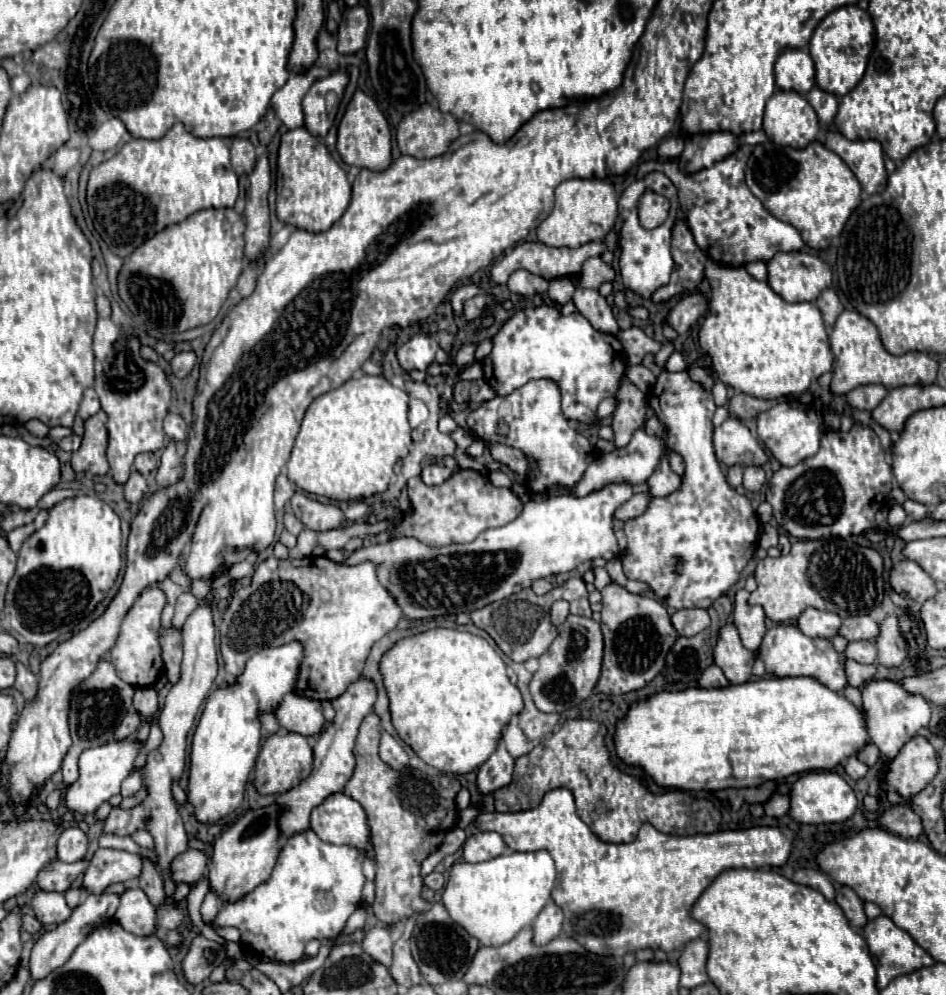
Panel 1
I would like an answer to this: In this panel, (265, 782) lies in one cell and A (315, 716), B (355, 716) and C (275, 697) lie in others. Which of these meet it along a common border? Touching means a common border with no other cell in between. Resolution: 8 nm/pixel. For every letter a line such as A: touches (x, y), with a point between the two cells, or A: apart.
A: touches (296, 733)
B: touches (305, 777)
C: touches (255, 759)

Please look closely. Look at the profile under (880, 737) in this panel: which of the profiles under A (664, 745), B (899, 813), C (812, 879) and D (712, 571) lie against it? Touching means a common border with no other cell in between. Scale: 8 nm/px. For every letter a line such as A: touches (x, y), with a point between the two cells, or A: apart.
A: touches (867, 724)
B: apart
C: apart
D: apart

